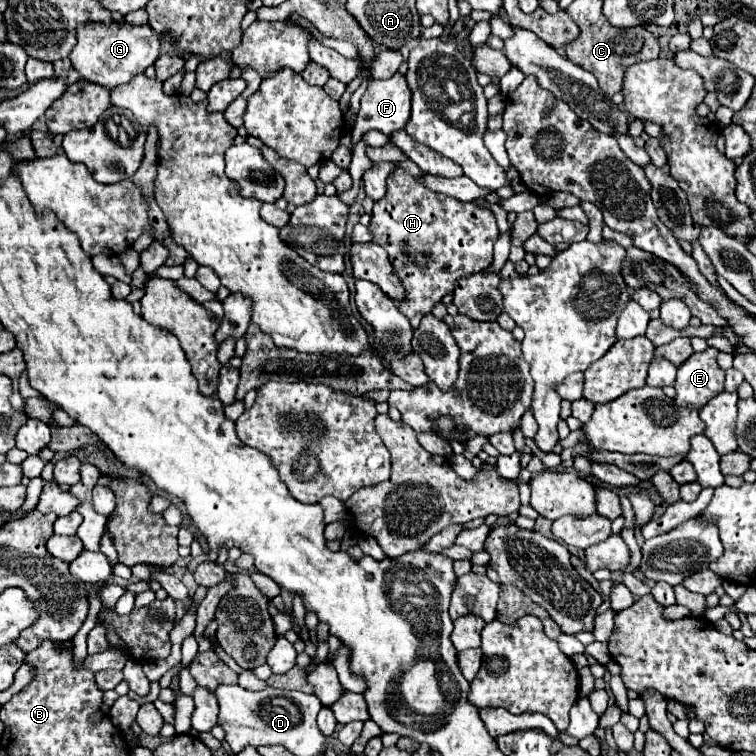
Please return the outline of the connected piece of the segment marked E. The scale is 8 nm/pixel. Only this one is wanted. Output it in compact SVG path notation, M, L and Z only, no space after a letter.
M708 348L694 352L680 368L676 376L674 402L684 408L700 410L710 398L724 390L724 370L716 362L718 350Z

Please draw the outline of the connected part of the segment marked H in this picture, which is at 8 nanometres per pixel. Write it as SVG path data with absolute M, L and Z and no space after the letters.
M410 160L400 162L396 172L392 172L388 180L386 196L374 204L372 222L368 226L372 232L372 242L380 244L388 252L394 274L400 278L400 284L404 288L404 298L398 302L398 310L408 320L412 320L416 314L430 316L432 308L442 300L442 296L454 290L458 278L488 268L492 262L492 246L500 236L500 230L496 226L496 216L492 214L492 210L484 206L476 206L472 202L454 200L446 194L430 192L428 188L416 184L416 178L420 174L422 172L414 162Z

